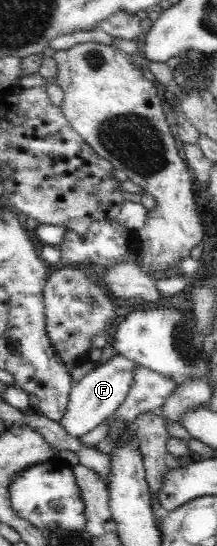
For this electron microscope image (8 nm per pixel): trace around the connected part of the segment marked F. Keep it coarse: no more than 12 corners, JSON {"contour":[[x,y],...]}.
{"contour":[[117,353],[70,389],[60,426],[81,437],[121,407],[137,362]]}

